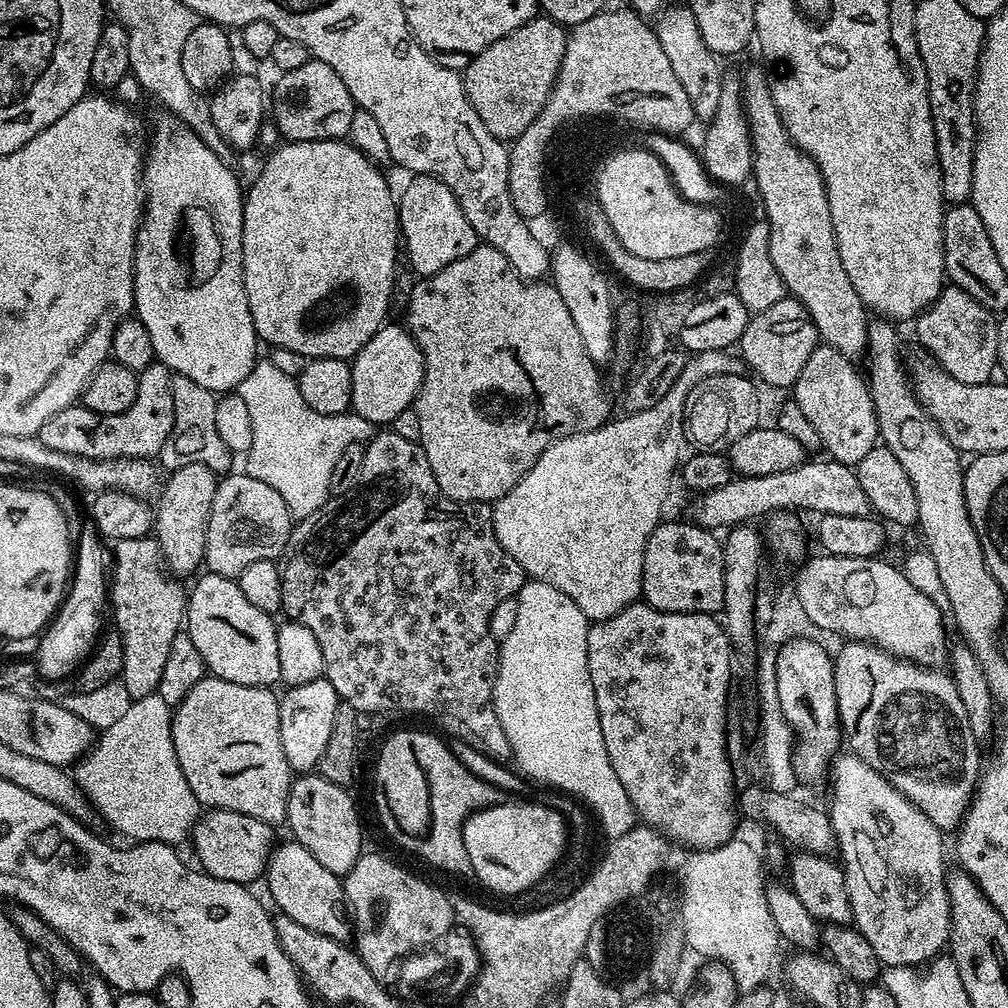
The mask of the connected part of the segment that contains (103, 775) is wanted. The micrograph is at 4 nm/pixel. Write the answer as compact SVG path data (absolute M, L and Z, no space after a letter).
M117 678L106 682L106 686L101 686L99 690L90 690L85 692L83 690L73 691L73 696L63 697L62 703L66 710L70 710L70 714L78 714L78 718L82 718L82 722L86 722L93 730L100 730L100 728L108 728L104 733L95 737L94 743L83 756L80 757L78 763L74 768L74 775L76 777L76 785L84 791L88 798L89 804L93 809L113 828L116 832L121 832L124 836L129 836L129 841L143 842L146 840L157 840L163 844L171 844L173 846L180 846L180 843L187 841L192 834L192 827L196 825L198 817L202 812L202 805L197 800L194 790L190 790L190 782L186 782L186 774L182 774L182 766L178 766L178 754L174 754L174 738L172 737L172 713L173 709L166 702L162 702L159 694L151 696L143 696L137 700L133 700L132 695L126 690L123 679Z

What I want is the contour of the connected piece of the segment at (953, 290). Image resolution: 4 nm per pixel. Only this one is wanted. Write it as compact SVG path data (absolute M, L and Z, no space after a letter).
M955 286L945 287L940 297L914 320L919 347L929 352L950 378L967 384L987 384L993 379L992 371L997 371L997 323L997 317L989 308L974 302L970 294Z

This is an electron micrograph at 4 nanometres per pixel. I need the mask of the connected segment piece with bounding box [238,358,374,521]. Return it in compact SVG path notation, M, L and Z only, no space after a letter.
M267 358L257 359L250 374L246 374L246 378L240 383L238 395L242 402L246 402L246 410L250 410L250 426L254 430L252 445L246 453L247 475L258 478L258 482L266 482L266 486L272 487L280 495L282 502L286 502L290 514L297 521L305 520L310 514L314 514L314 510L318 510L318 506L328 503L330 474L346 446L356 441L367 441L373 435L374 426L351 410L342 414L318 414L318 410L310 410L310 406L306 406L306 401L302 399L296 380L281 374Z

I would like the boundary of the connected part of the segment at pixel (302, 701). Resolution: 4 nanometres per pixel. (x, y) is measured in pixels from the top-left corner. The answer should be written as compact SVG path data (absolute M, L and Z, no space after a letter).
M323 678L314 682L306 682L306 686L294 686L285 691L280 701L280 733L282 734L282 754L286 754L286 762L293 773L308 774L319 765L322 754L326 754L326 742L330 742L330 730L334 730L334 714L342 703L339 694Z

